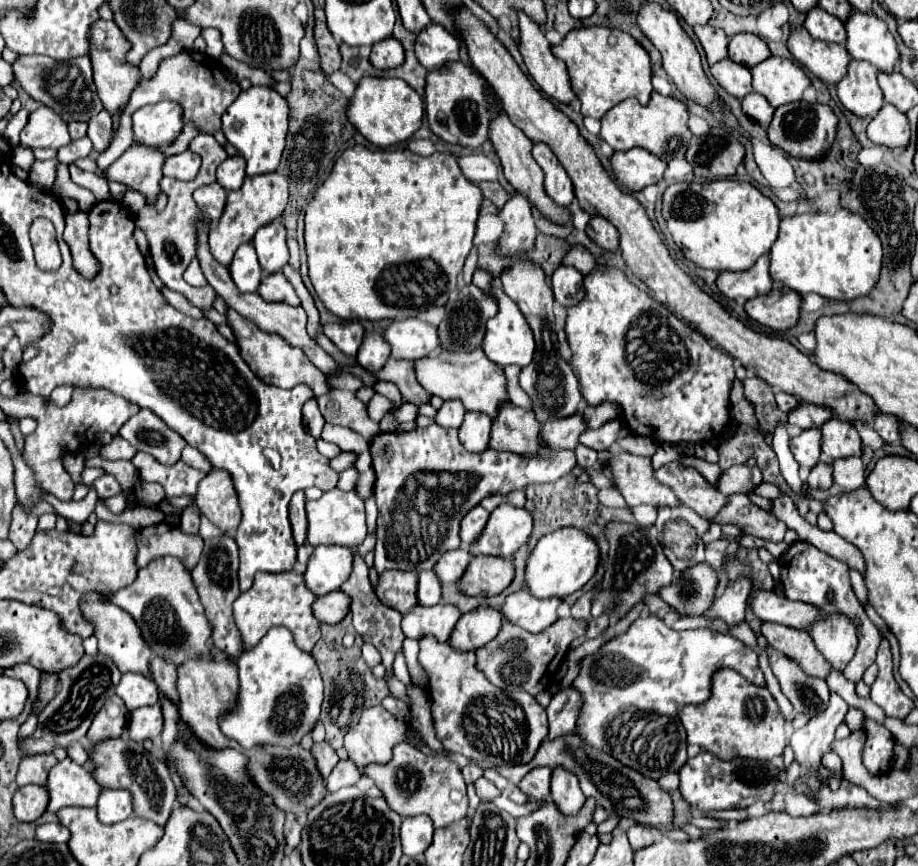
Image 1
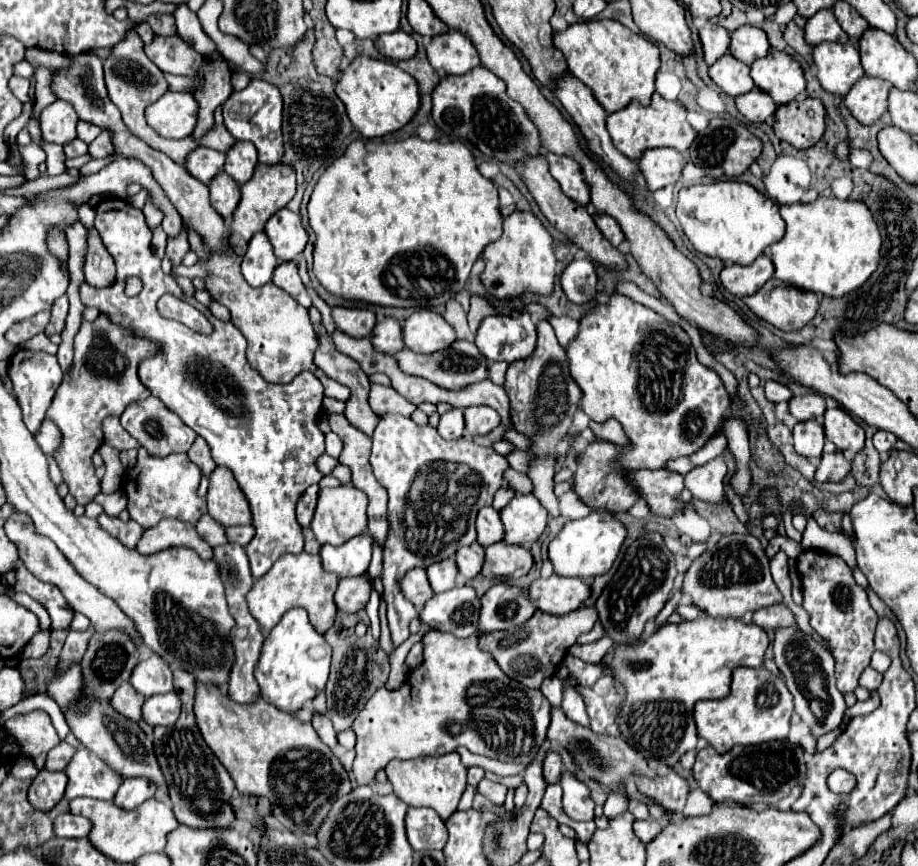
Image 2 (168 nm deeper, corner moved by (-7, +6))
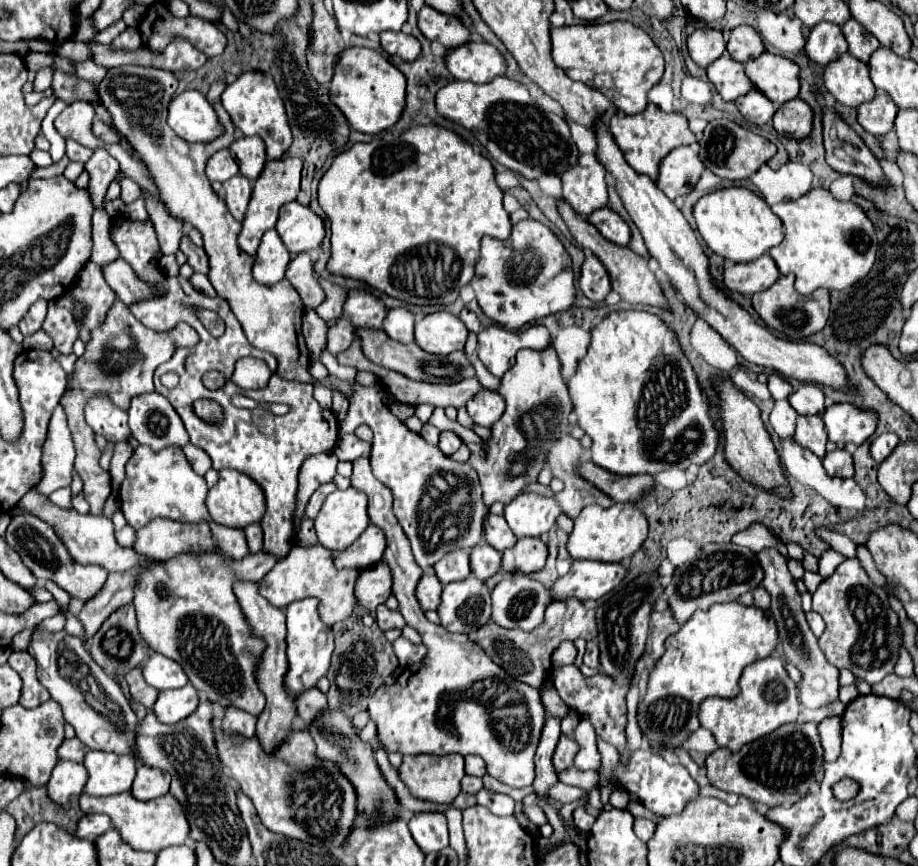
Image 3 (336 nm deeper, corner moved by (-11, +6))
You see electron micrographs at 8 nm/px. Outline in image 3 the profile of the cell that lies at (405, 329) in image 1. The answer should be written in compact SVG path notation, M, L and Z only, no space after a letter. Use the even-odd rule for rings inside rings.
M448 311L426 315L416 323L416 343L434 355L450 355L464 349L468 337L466 325Z

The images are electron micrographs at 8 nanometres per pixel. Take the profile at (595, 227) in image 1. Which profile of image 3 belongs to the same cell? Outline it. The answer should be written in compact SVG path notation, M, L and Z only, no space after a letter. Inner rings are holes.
M602 207L600 211L594 211L592 215L586 217L588 223L592 223L600 235L616 245L628 245L630 241L630 227L626 225L626 221L612 209Z

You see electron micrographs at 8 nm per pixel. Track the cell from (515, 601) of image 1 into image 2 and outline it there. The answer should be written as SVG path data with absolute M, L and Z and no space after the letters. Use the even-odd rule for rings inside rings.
M552 575L548 579L536 579L528 587L528 599L538 611L548 615L566 615L580 607L590 595L590 585L584 579L570 579Z

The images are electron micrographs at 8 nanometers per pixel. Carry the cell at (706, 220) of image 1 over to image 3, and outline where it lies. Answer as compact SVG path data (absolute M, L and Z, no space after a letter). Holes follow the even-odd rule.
M744 187L718 189L704 195L694 207L694 219L706 245L714 253L722 255L724 259L732 259L734 263L758 259L768 249L780 245L784 237L784 227L780 219L770 211L766 201Z

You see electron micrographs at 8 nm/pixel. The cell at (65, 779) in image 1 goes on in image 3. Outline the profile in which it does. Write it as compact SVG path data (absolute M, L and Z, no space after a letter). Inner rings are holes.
M88 751L84 767L90 777L84 787L88 795L118 795L130 791L136 777L136 759L128 755L116 755L106 751Z

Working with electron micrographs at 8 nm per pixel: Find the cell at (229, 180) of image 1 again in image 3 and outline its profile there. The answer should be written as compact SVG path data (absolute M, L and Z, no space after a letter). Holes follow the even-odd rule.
M240 137L240 139L234 139L234 143L230 145L230 151L238 159L240 173L250 181L256 181L266 163L264 141L260 137Z

